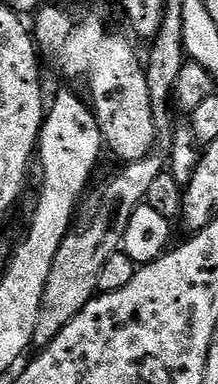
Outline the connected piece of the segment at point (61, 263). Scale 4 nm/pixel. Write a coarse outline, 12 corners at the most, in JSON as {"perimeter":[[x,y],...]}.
{"perimeter":[[164,155],[94,187],[63,238],[35,322],[45,348],[98,295]]}

